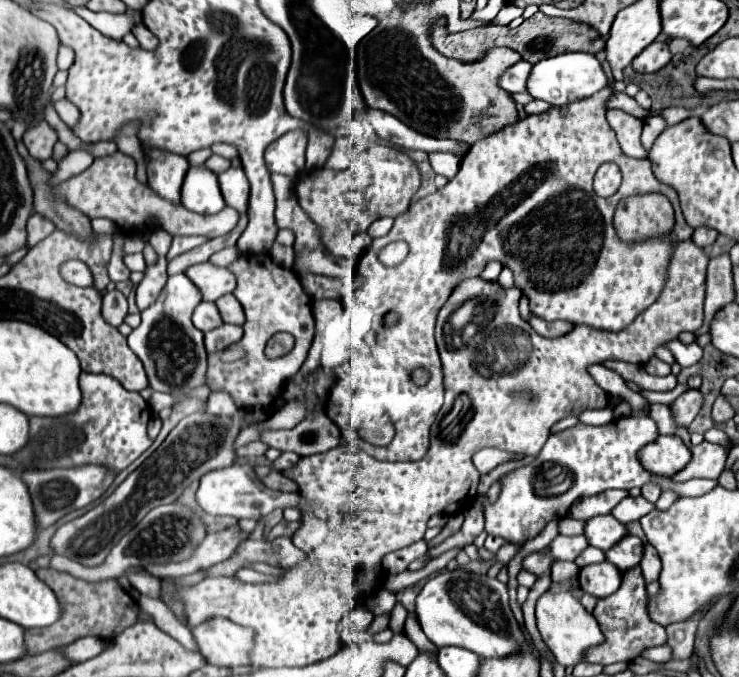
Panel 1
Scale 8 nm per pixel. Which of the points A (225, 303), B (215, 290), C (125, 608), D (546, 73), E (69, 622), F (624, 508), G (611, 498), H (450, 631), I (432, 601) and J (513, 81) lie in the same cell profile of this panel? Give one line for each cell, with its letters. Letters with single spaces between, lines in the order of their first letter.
A
B
C E
D
F
G
H I
J

